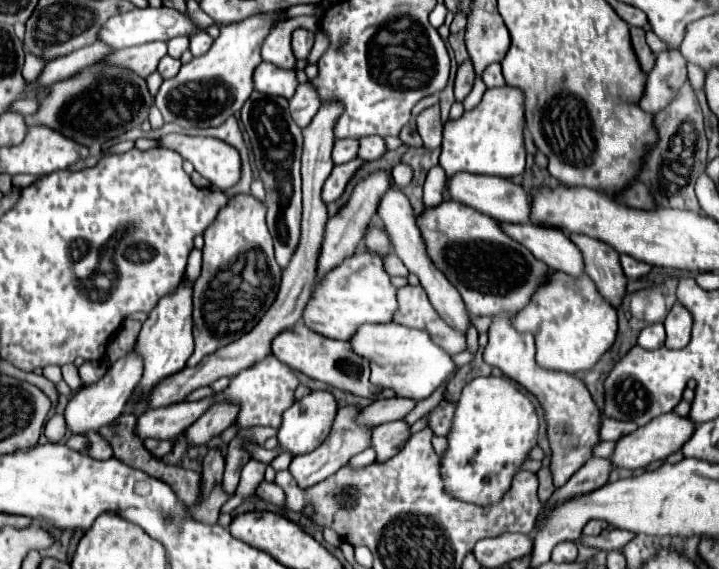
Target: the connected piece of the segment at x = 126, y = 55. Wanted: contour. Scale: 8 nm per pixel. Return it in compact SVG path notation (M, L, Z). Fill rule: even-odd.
M148 42L142 46L134 46L134 48L124 48L116 54L110 56L112 64L118 66L126 66L130 70L134 70L136 74L140 74L142 78L146 78L148 74L152 74L160 62L160 58L166 56L166 42Z

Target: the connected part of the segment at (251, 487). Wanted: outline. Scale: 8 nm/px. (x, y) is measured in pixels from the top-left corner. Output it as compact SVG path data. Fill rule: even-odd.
M248 460L244 466L242 466L242 472L240 472L240 484L236 488L236 496L230 498L220 510L222 512L232 512L236 506L242 504L242 500L246 496L252 496L254 490L256 490L256 484L264 480L264 470L266 470L266 464L258 462L258 460Z

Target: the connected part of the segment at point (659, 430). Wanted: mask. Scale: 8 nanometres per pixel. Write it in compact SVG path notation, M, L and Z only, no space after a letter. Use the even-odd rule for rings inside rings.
M668 412L664 416L654 418L646 426L640 426L636 432L632 432L628 436L622 436L622 440L616 442L616 448L614 448L614 452L612 452L612 456L608 460L616 468L638 470L638 468L648 466L654 460L664 460L668 454L680 450L682 444L692 436L692 432L694 432L694 422L690 422L688 418L680 418L674 412Z

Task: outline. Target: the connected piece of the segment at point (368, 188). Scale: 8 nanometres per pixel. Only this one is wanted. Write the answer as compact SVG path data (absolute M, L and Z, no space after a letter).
M386 168L376 170L368 176L364 176L352 190L348 202L334 214L328 218L326 222L326 230L324 230L324 242L322 242L322 250L318 256L318 264L316 264L316 282L320 282L332 268L336 268L338 264L342 264L348 256L354 256L354 252L358 252L360 244L362 244L362 236L366 232L366 224L370 224L374 220L376 208L378 208L378 200L380 196L390 188L390 172Z

